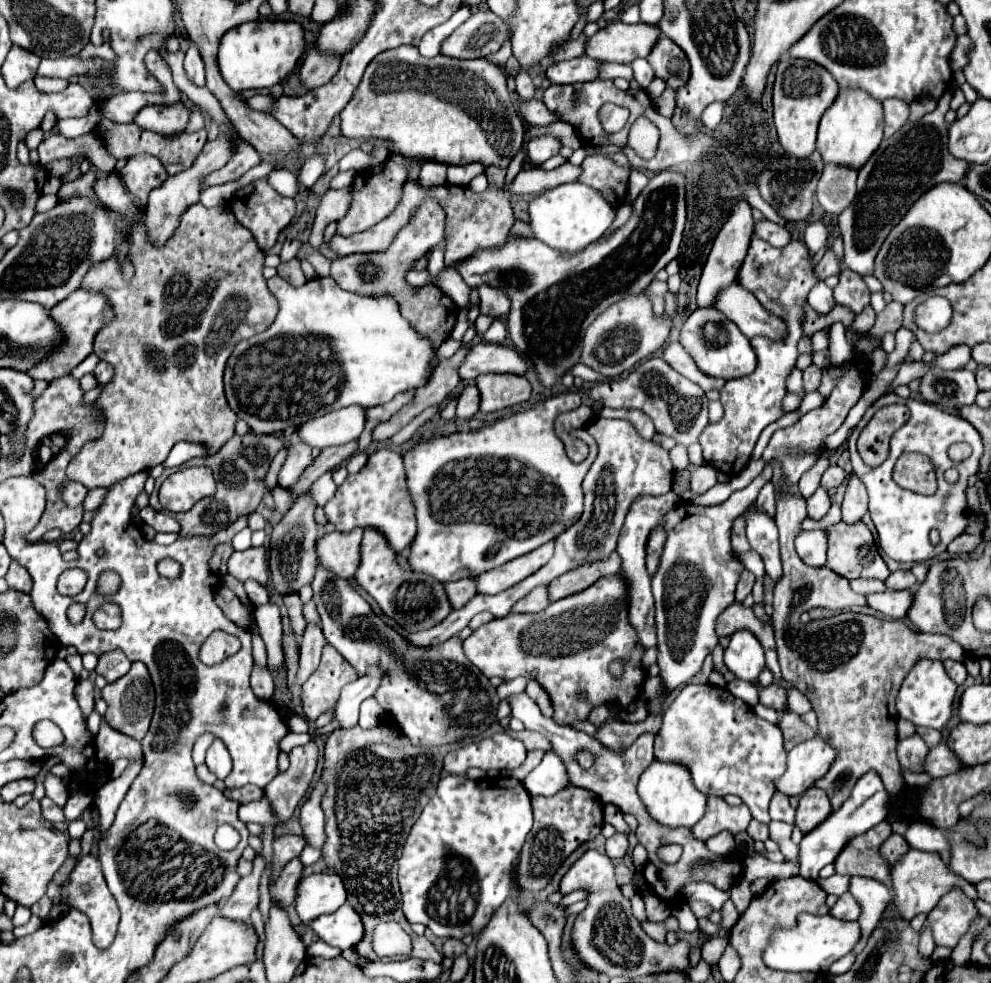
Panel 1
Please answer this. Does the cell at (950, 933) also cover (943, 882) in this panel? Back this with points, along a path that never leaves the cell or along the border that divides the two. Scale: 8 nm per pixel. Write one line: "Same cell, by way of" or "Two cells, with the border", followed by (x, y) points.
Two cells, with the border (928, 914), (938, 905), (942, 897), (955, 888), (962, 890), (972, 900)

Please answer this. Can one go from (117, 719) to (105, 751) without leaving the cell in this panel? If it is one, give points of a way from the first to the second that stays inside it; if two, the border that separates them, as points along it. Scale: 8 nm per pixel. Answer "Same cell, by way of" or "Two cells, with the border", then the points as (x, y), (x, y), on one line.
Two cells, with the border (103, 720), (106, 720), (106, 723), (112, 729), (119, 731), (119, 734), (127, 735), (134, 738), (137, 742), (141, 742)

